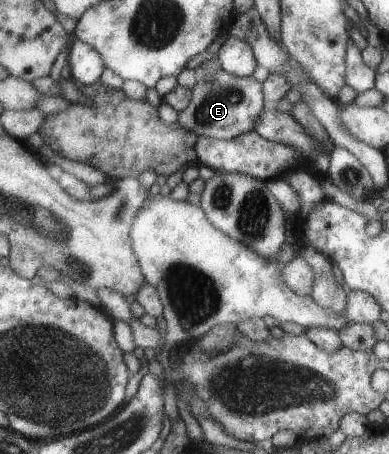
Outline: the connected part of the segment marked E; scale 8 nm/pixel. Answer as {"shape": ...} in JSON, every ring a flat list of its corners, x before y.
{"shape":[[218,69,210,81,197,79,190,89,191,97,184,108,177,114,177,123,197,137,230,140,235,136,254,131,258,119,266,106,263,100,261,82,254,77,237,77]]}

